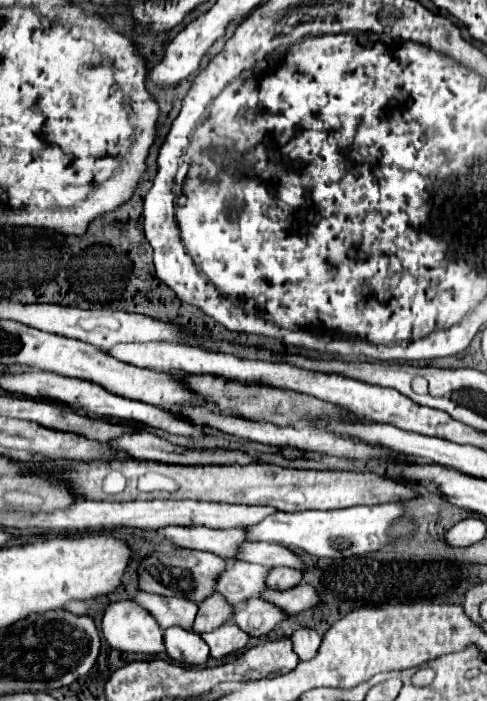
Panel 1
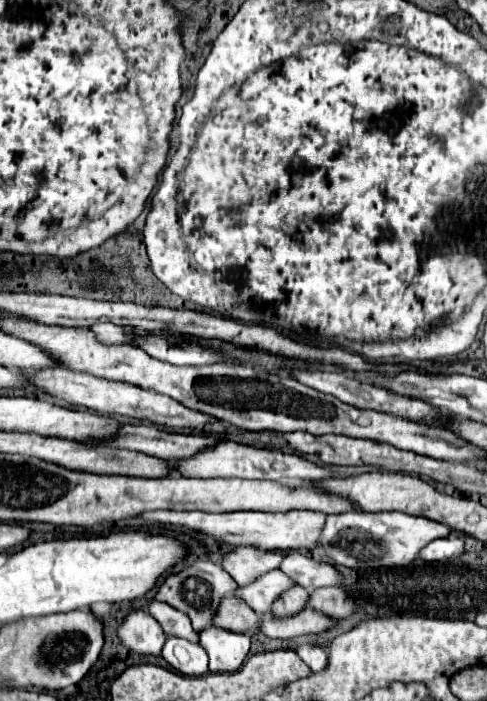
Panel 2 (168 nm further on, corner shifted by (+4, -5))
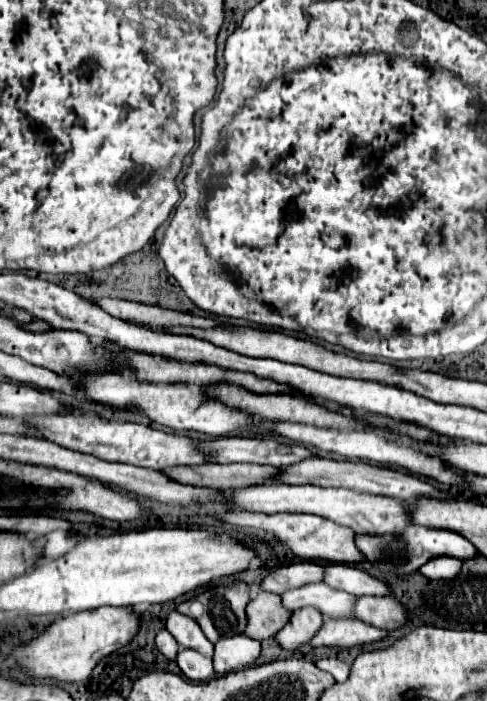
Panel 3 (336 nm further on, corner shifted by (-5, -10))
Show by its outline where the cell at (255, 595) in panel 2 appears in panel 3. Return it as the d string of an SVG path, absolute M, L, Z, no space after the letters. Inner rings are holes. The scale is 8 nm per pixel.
M307 584L303 588L285 592L283 606L289 610L313 606L325 618L353 618L353 608L357 596L341 592L337 588L329 588L327 584Z

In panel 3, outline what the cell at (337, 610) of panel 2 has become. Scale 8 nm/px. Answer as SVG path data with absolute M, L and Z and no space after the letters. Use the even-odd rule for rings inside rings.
M359 596L355 604L355 618L383 630L397 630L405 626L409 614L393 596Z

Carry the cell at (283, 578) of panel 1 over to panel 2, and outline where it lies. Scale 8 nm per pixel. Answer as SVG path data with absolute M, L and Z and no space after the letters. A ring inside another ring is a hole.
M294 585L294 587L290 587L290 591L284 591L284 595L280 595L280 599L276 599L276 603L272 605L272 611L276 611L276 615L280 615L280 617L294 615L304 609L306 601L308 601L308 591L300 585Z

